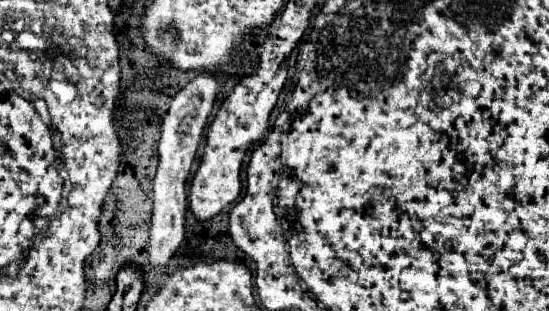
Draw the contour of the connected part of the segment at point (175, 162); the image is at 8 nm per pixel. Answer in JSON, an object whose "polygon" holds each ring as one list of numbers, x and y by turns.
{"polygon":[[211,76,193,78,171,102,167,116,163,118,163,132,159,140,159,168,153,178,153,218,149,230,147,262,151,268,165,268,173,254,185,240,185,212,187,212,187,176,203,136,207,118,211,116,217,98,217,82]]}

